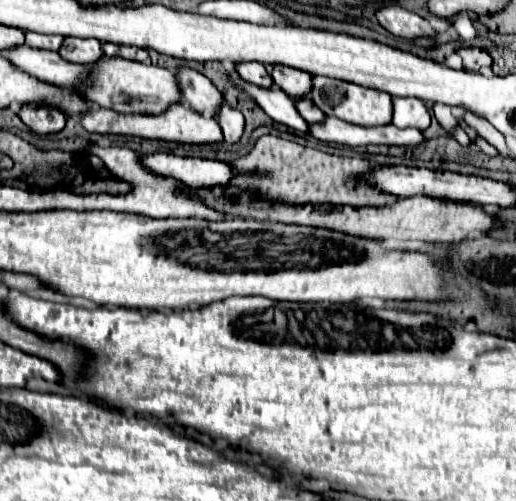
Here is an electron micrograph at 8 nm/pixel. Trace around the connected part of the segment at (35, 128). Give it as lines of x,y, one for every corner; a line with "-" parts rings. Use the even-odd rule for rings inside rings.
24,106
18,116
36,134
54,134
66,124
66,116
58,108
48,106

